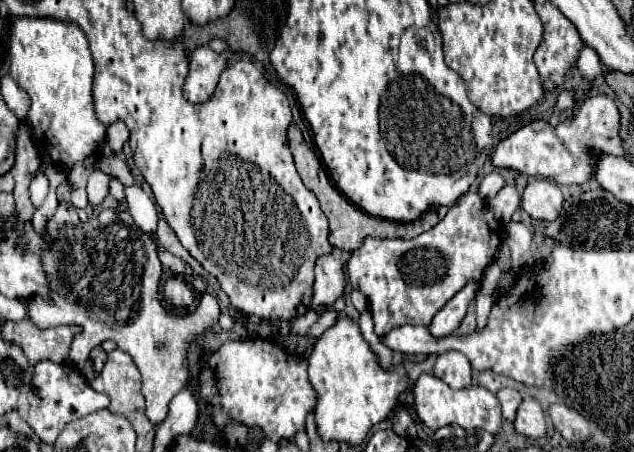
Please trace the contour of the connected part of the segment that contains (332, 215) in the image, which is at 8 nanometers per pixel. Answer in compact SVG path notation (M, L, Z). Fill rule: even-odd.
M292 125L292 127L288 129L288 141L290 141L290 149L292 149L292 155L294 155L294 161L296 161L296 169L298 169L300 177L302 177L304 185L316 195L316 199L320 201L322 211L326 213L326 217L328 217L328 221L330 221L330 243L332 243L336 249L340 249L340 251L354 251L354 249L358 249L358 247L364 243L366 237L376 237L376 239L396 239L396 237L400 237L400 239L412 239L412 237L416 237L416 235L432 229L432 227L440 221L440 217L438 217L436 211L428 211L428 213L424 213L420 219L410 221L410 223L396 223L396 221L386 221L386 219L368 215L366 211L362 211L360 207L356 207L354 203L350 203L350 201L334 187L334 183L330 181L330 177L328 177L324 165L320 163L318 155L304 145L302 131L300 131L296 125Z

